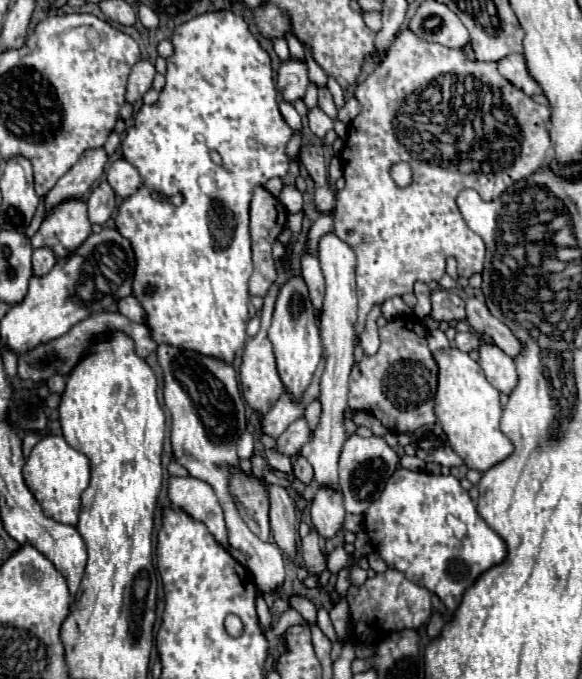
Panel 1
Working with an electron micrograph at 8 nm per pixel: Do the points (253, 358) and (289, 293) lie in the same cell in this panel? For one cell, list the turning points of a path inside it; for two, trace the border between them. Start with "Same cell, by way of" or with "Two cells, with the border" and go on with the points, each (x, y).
Two cells, with the border (285, 392), (284, 384), (278, 375), (275, 355), (272, 342), (268, 337), (268, 331), (270, 325), (272, 325), (279, 288), (290, 276)

